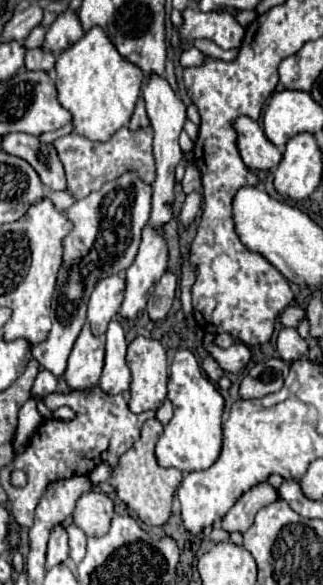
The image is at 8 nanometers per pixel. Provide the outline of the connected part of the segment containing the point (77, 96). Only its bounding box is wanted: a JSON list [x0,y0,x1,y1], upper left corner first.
[57,29,143,141]

